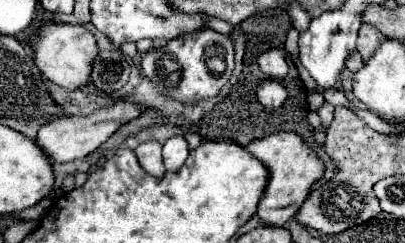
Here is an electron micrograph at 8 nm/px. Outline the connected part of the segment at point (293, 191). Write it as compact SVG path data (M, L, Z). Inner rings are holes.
M295 132L269 134L261 140L253 140L247 150L269 168L269 184L259 202L257 214L263 218L263 222L271 226L283 226L297 214L297 210L305 202L305 196L309 196L311 192L311 186L323 178L325 166L319 156L311 150L311 146L301 140Z

